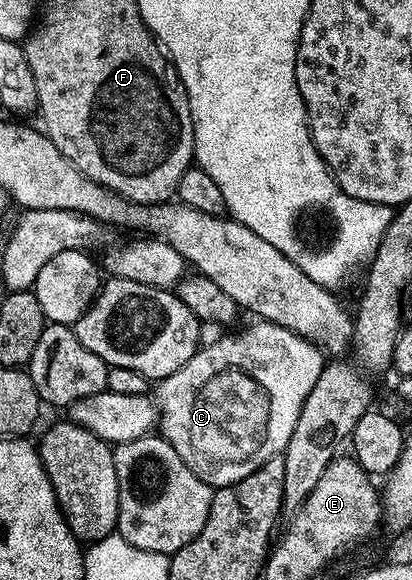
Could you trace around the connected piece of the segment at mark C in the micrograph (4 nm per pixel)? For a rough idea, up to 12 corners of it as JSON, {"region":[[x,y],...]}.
{"region":[[272,321],[158,382],[158,428],[220,489],[282,455],[325,354]]}

